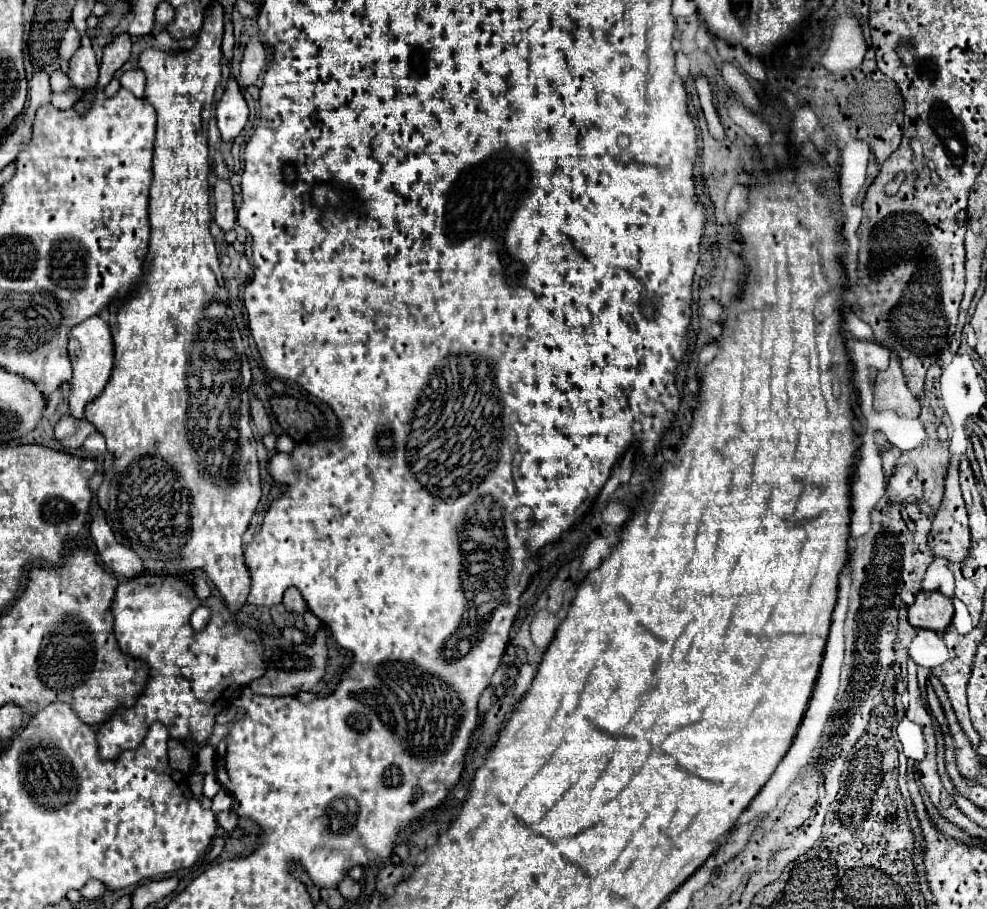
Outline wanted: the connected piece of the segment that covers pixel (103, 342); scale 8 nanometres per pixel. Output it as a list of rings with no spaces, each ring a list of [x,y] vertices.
[[[92,316],[84,322],[80,322],[68,340],[68,354],[70,354],[70,362],[74,368],[74,376],[70,380],[70,410],[76,418],[84,416],[84,406],[96,398],[104,386],[110,380],[112,374],[112,364],[114,364],[114,344],[112,344],[112,334],[110,334],[110,326],[106,320],[102,320],[100,316]]]

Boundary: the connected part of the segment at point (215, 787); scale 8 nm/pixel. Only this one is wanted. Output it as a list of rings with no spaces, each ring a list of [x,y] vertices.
[[[208,774],[208,776],[204,778],[204,790],[202,790],[202,794],[208,796],[208,798],[212,798],[212,796],[216,796],[218,790],[220,790],[220,784],[218,784],[216,776],[214,776],[214,774]]]

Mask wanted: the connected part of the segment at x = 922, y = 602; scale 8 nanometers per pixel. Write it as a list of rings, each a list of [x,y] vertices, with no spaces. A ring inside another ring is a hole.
[[[918,592],[914,604],[908,608],[908,622],[914,628],[928,628],[944,632],[954,616],[952,600],[940,592]]]

